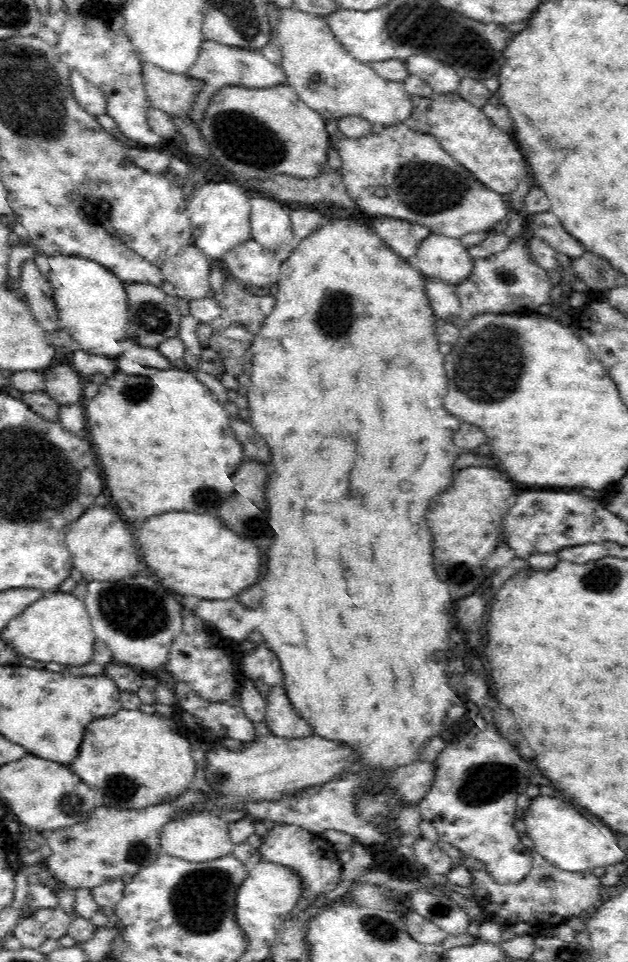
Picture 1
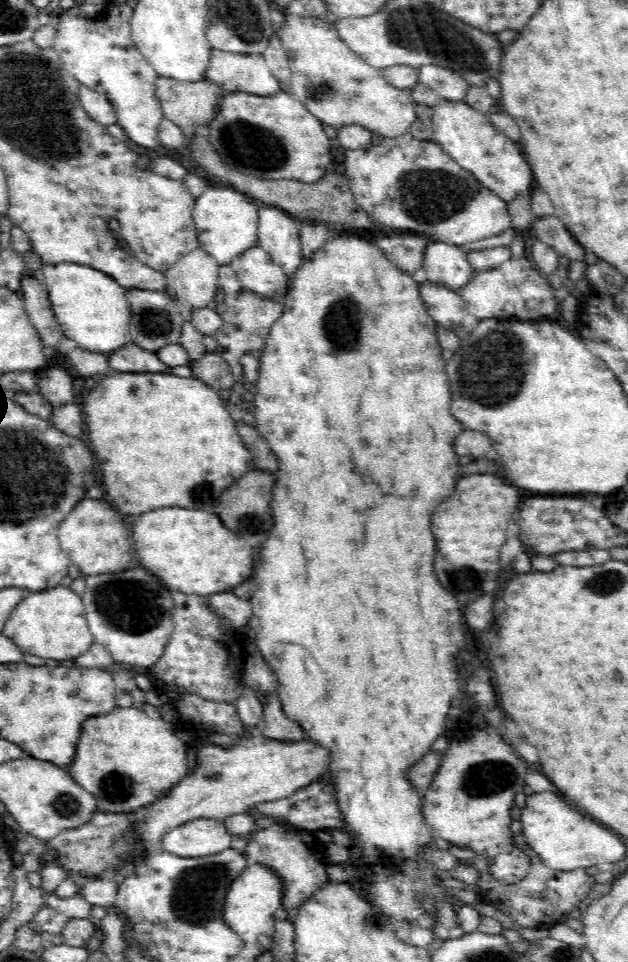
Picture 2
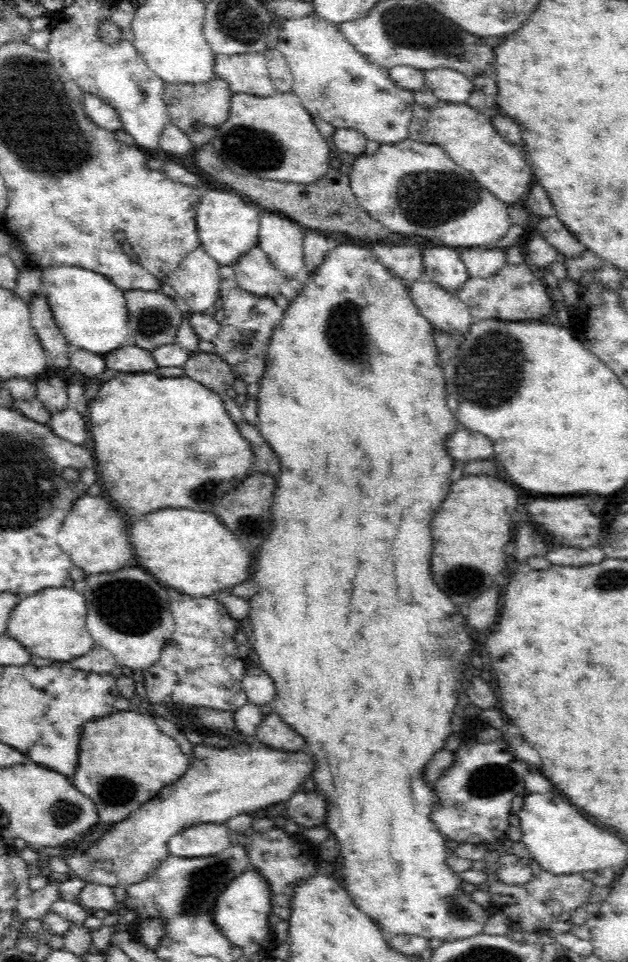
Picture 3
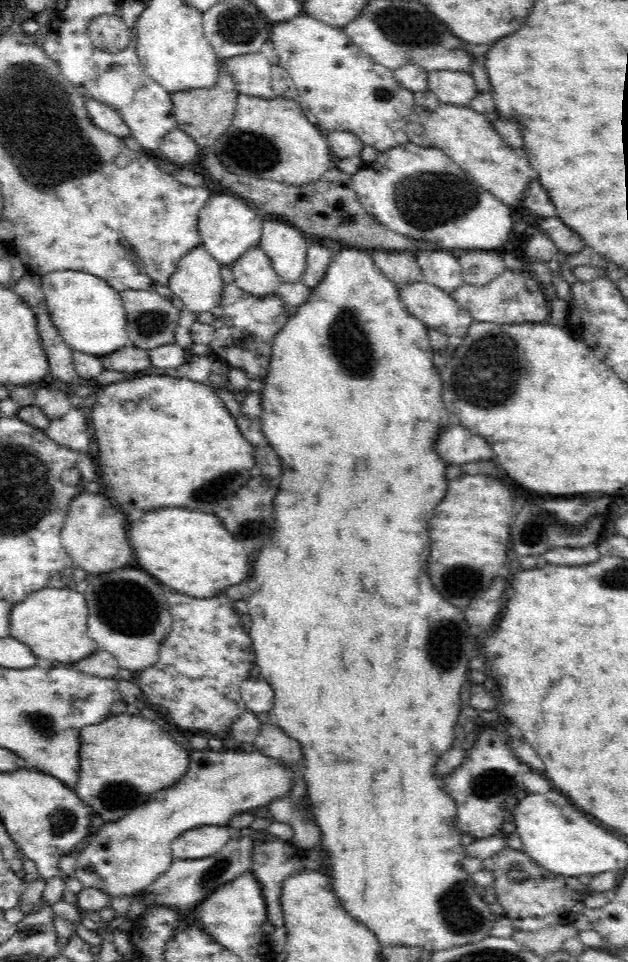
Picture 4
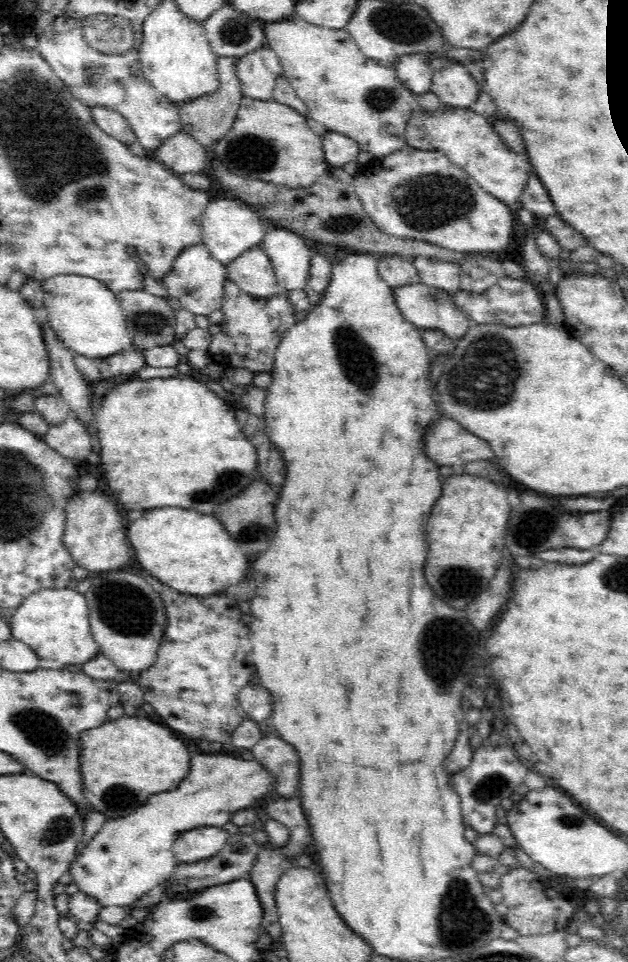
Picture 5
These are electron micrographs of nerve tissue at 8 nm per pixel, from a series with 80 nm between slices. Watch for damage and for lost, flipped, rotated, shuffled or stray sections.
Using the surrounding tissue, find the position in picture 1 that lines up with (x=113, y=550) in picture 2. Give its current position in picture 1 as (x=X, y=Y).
(x=118, y=555)

